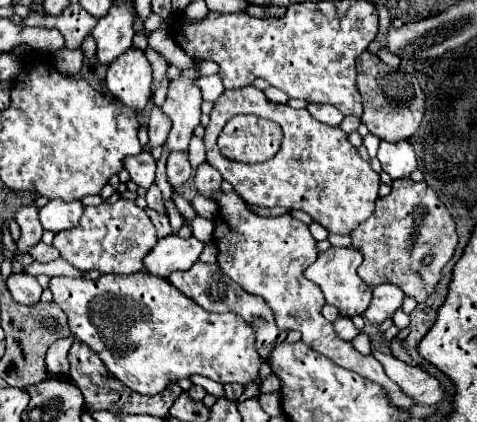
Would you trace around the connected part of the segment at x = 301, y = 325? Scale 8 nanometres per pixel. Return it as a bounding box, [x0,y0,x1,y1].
[213,192,415,406]

